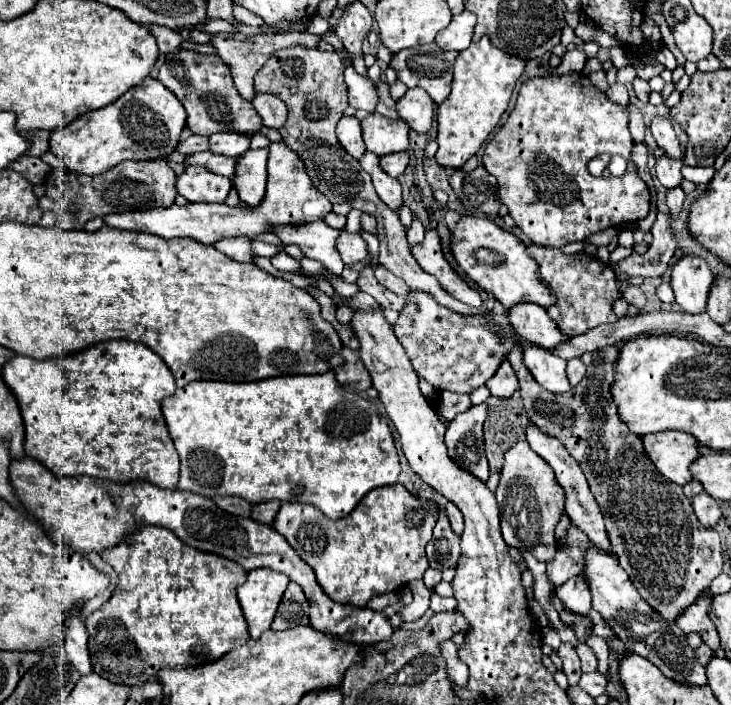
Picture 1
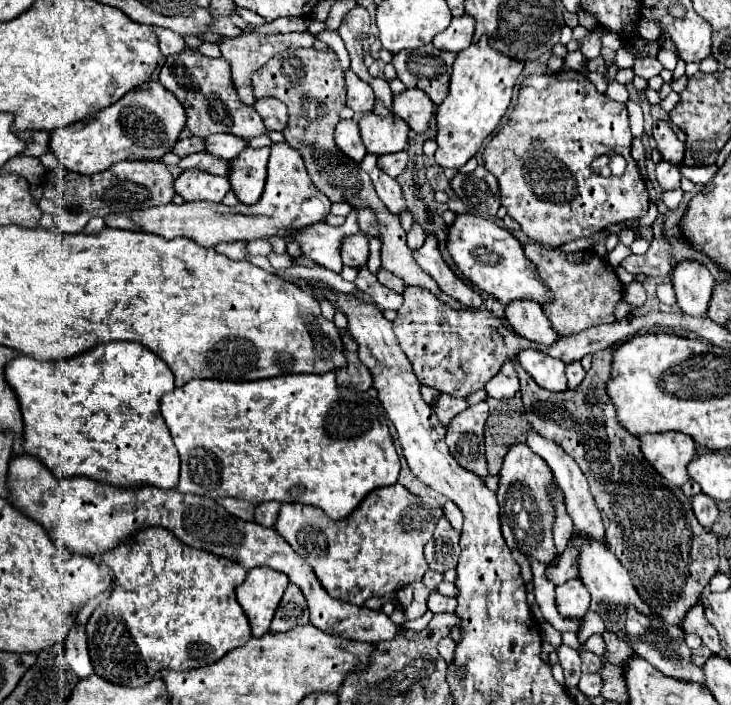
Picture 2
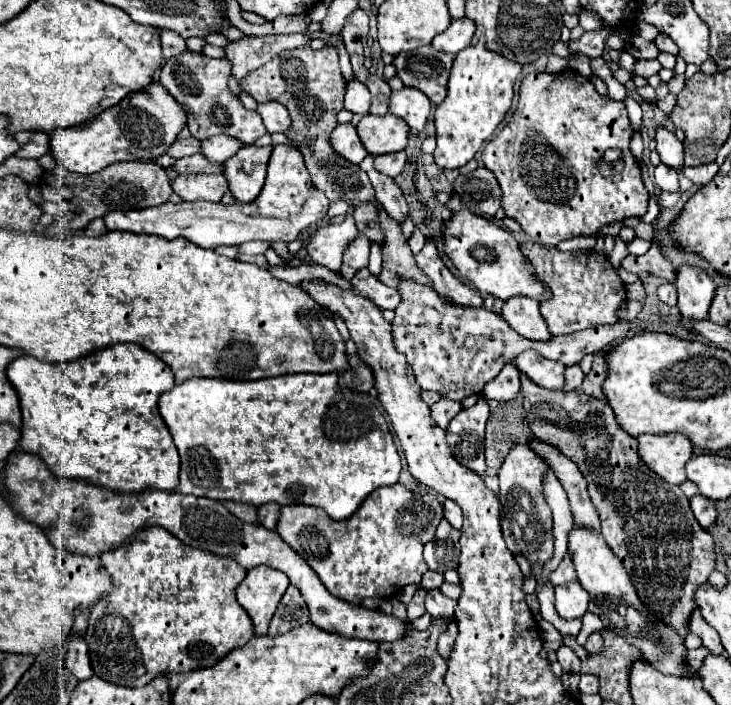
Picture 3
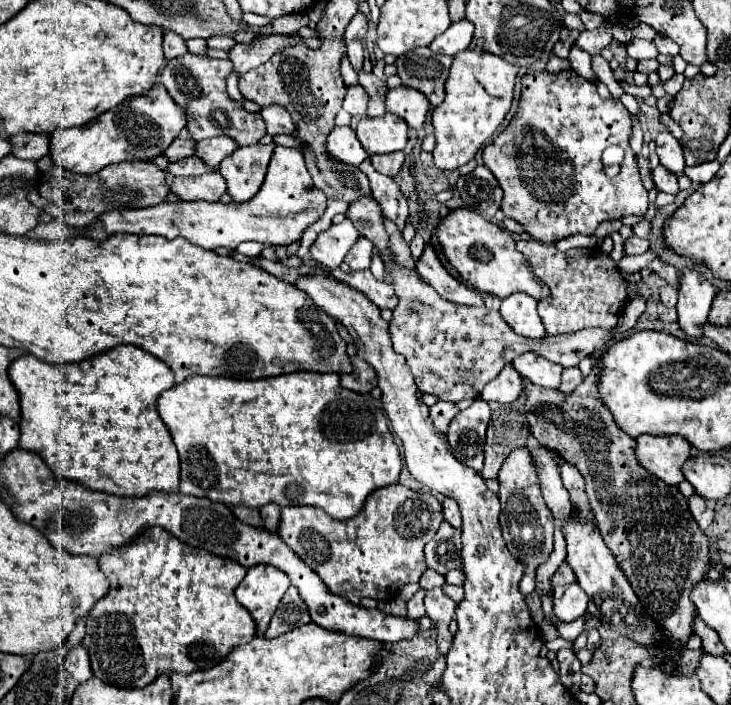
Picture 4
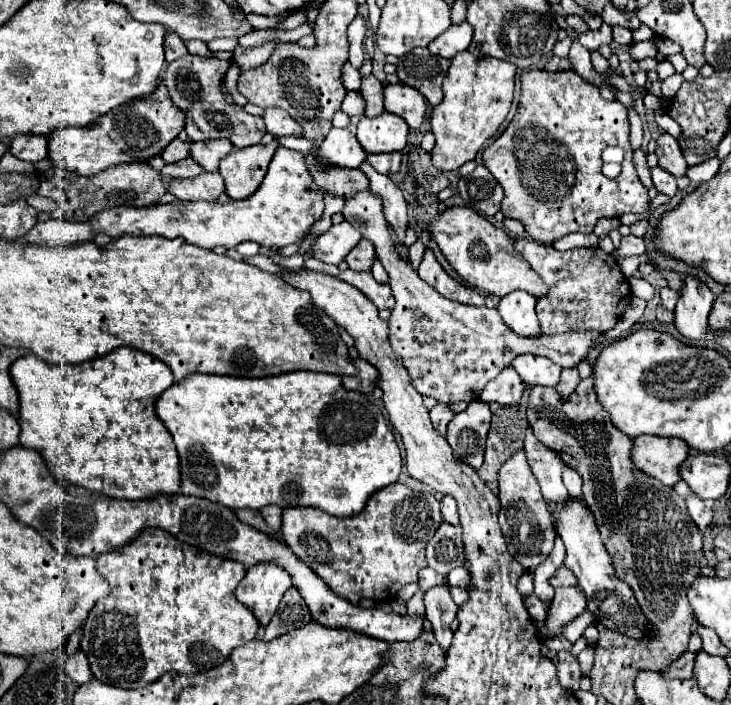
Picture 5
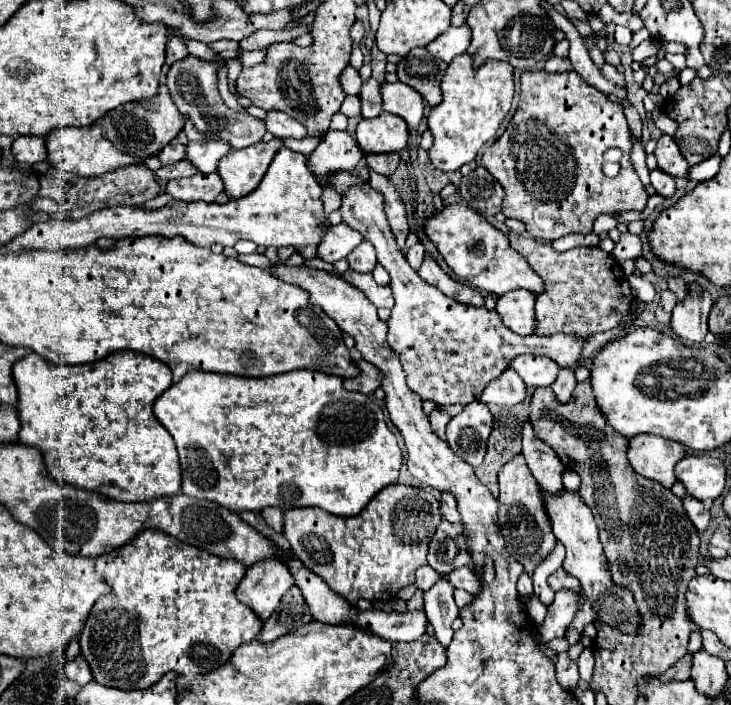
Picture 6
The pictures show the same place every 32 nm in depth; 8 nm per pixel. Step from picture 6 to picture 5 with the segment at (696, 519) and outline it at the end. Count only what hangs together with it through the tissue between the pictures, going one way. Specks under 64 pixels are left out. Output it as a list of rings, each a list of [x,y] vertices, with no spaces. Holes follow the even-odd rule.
[[[690,494],[686,498],[686,508],[688,508],[690,518],[694,520],[694,524],[700,528],[700,532],[704,532],[712,522],[712,508],[694,494]]]

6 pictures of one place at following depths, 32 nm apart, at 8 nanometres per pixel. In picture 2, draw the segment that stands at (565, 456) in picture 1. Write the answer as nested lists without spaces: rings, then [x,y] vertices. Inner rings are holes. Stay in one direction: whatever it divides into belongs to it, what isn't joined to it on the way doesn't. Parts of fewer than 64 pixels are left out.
[[[534,430],[528,432],[528,446],[530,446],[540,458],[544,458],[544,460],[548,462],[548,466],[552,468],[554,480],[560,484],[560,488],[562,488],[564,494],[566,494],[566,506],[568,506],[568,512],[570,512],[570,516],[572,516],[572,520],[574,520],[574,528],[586,532],[588,536],[594,536],[596,540],[604,540],[604,526],[602,526],[600,512],[598,512],[598,508],[596,508],[596,504],[594,504],[594,500],[592,500],[592,496],[590,496],[588,482],[586,482],[586,478],[582,476],[582,470],[578,468],[578,464],[576,464],[570,456],[566,456],[566,452],[564,452],[556,442],[542,438],[542,436],[536,434]]]

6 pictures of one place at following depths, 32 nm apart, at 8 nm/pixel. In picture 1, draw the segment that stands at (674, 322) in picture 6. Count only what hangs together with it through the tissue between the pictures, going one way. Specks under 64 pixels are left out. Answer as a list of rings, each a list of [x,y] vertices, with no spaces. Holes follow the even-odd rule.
[[[684,256],[672,266],[670,276],[680,308],[688,314],[702,314],[706,310],[710,286],[714,284],[714,274],[708,264],[696,256]]]

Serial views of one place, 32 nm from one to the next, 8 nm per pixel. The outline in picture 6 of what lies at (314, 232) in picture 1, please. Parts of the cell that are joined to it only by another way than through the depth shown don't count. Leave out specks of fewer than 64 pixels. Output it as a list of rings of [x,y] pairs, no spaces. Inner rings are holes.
[[[338,224],[338,226],[330,226],[330,230],[324,234],[320,246],[318,246],[318,256],[326,262],[336,262],[346,258],[360,242],[362,242],[362,234],[354,232],[348,224]]]

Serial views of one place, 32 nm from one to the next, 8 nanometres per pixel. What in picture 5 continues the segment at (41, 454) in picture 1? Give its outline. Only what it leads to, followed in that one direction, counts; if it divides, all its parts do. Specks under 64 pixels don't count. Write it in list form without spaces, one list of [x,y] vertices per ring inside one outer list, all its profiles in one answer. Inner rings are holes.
[[[116,348],[114,352],[102,356],[102,358],[96,358],[96,360],[90,360],[90,362],[82,362],[82,364],[50,364],[50,362],[44,362],[40,360],[36,354],[28,354],[28,356],[22,356],[18,358],[12,368],[10,368],[10,374],[12,374],[12,380],[18,388],[18,396],[20,396],[20,408],[18,408],[18,420],[20,420],[20,446],[26,446],[26,448],[34,448],[42,454],[46,466],[50,468],[50,472],[60,478],[60,480],[66,480],[70,484],[76,484],[76,486],[82,486],[86,490],[92,490],[92,492],[100,492],[104,496],[110,496],[110,498],[118,498],[118,500],[146,500],[146,498],[152,498],[152,496],[158,496],[158,494],[178,494],[180,492],[180,462],[178,462],[178,452],[176,452],[176,446],[172,442],[172,436],[170,432],[166,430],[166,426],[162,426],[162,422],[158,420],[156,412],[154,412],[154,402],[156,398],[174,384],[174,378],[172,378],[172,372],[170,368],[166,368],[166,364],[162,364],[160,360],[154,360],[154,356],[146,354],[146,352],[136,352],[134,348]]]

